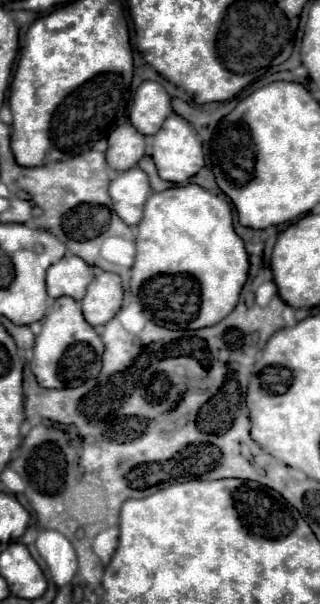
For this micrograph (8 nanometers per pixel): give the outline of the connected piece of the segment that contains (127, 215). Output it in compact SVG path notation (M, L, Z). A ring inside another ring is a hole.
M140 167L122 171L110 183L110 197L114 203L114 211L120 215L120 219L124 223L128 223L132 227L138 225L150 191L152 189L148 183L148 175Z

